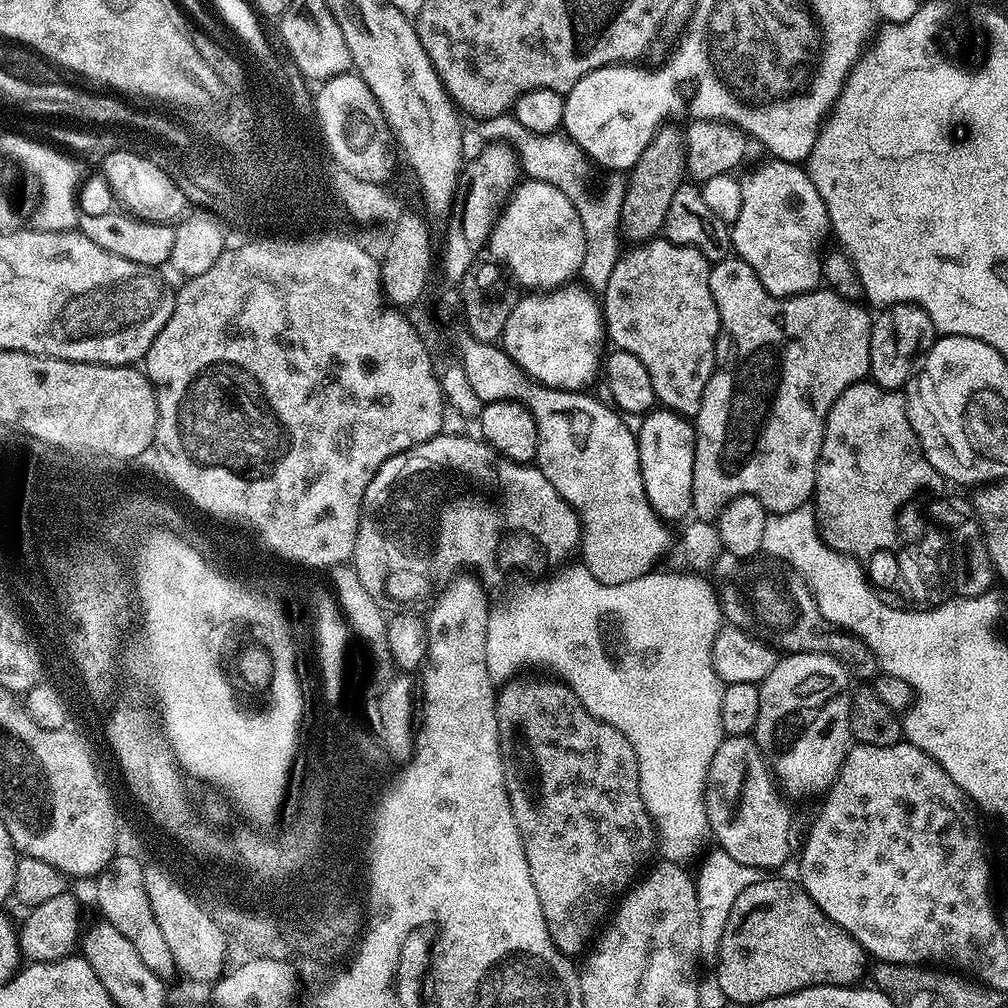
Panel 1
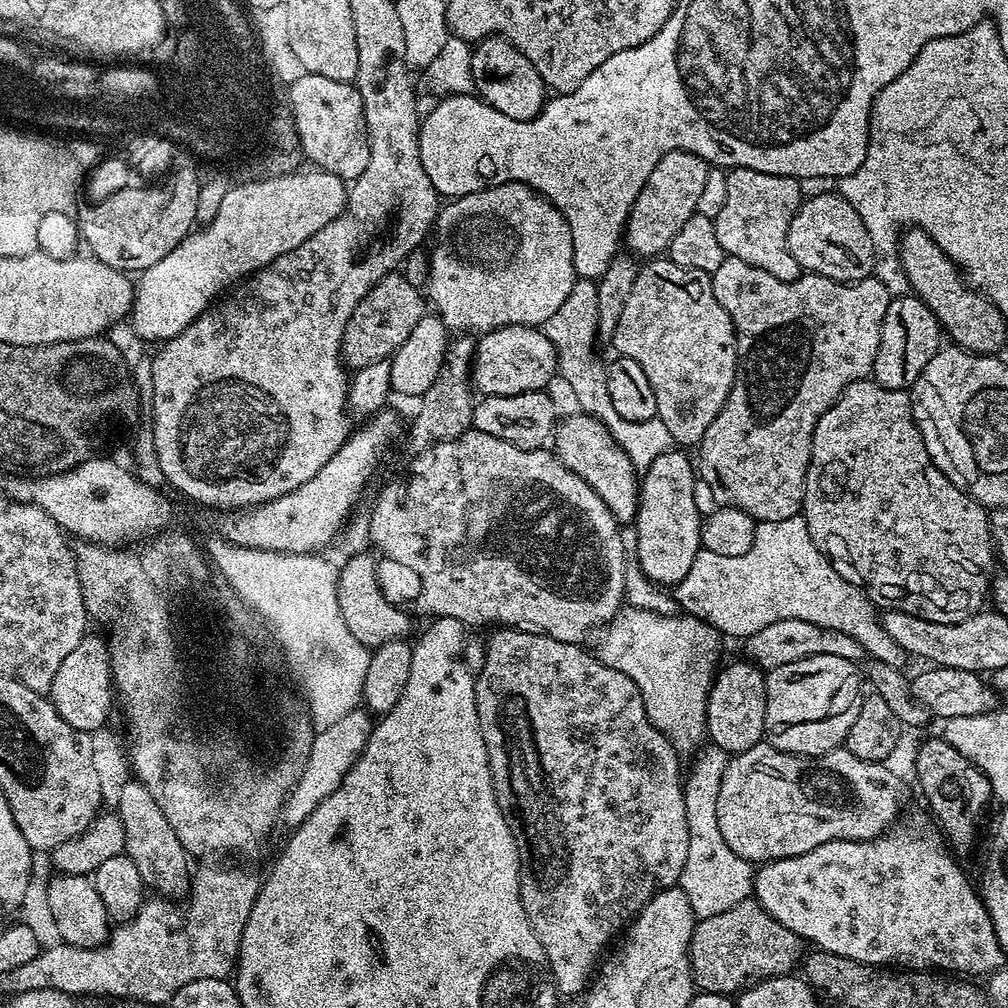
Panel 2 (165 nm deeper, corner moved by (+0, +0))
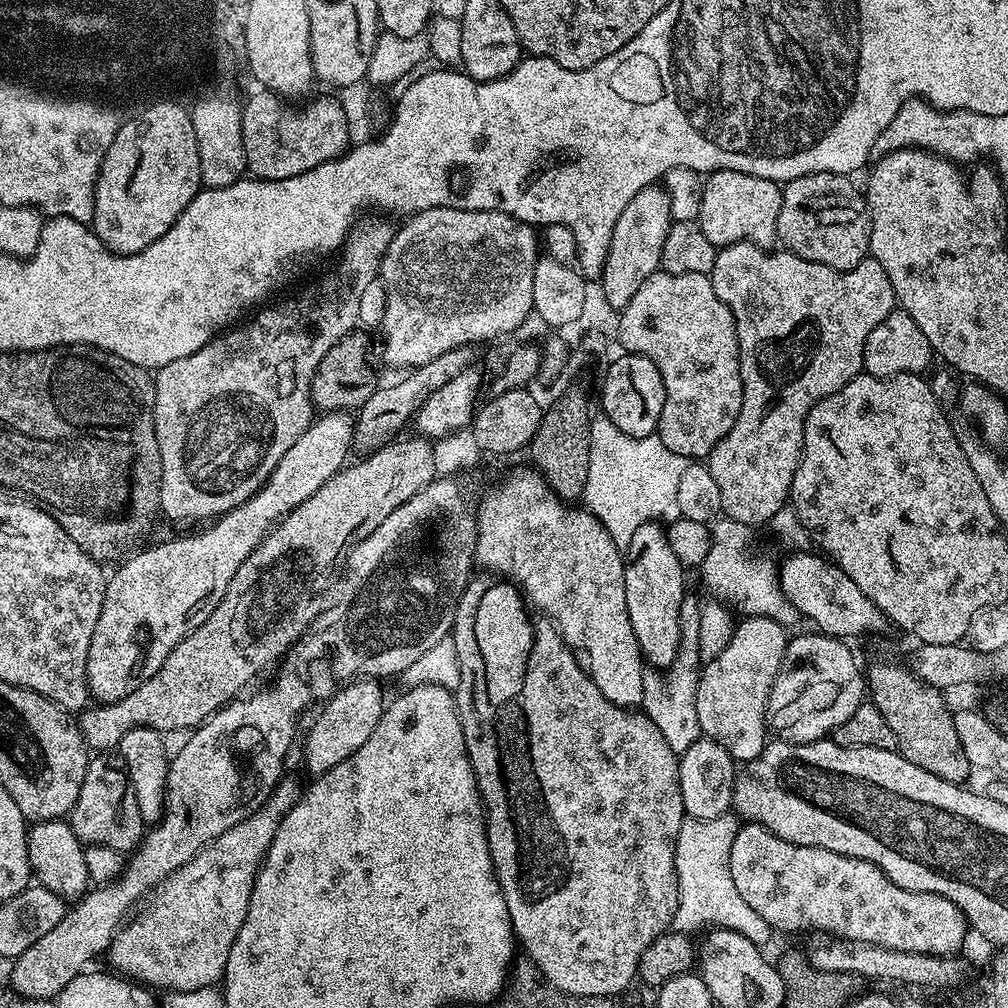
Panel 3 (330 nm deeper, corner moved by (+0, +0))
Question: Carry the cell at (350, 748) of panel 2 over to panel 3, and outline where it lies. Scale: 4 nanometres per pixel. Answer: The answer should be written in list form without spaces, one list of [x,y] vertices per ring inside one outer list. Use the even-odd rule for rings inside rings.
[[[281,779],[258,811],[230,826],[226,834],[218,834],[218,838],[211,840],[197,856],[190,858],[186,866],[167,876],[156,887],[147,903],[121,927],[108,948],[106,960],[117,968],[112,967],[117,973],[151,989],[164,988],[168,992],[193,992],[211,988],[223,981],[226,958],[230,958],[230,946],[234,946],[234,938],[238,938],[238,930],[242,930],[242,922],[246,922],[246,910],[250,906],[250,894],[254,890],[258,870],[270,850],[270,842],[274,842],[280,820],[302,795],[301,785],[288,779]]]

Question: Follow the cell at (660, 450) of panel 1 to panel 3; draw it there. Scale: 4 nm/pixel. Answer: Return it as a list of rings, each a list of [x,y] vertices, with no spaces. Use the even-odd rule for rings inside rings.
[[[653,522],[650,524],[643,524],[638,526],[637,533],[634,534],[634,538],[630,538],[626,549],[626,561],[624,564],[624,581],[626,582],[626,610],[630,614],[630,626],[634,626],[634,638],[638,638],[638,646],[640,647],[640,653],[643,654],[645,661],[653,669],[666,670],[674,662],[674,658],[678,654],[678,646],[680,645],[680,630],[678,628],[678,614],[682,610],[682,606],[686,603],[686,596],[684,596],[684,575],[686,575],[686,569],[682,562],[678,562],[677,556],[674,554],[674,550],[670,550],[670,542],[668,541],[668,533],[663,527],[659,528],[659,523]]]

